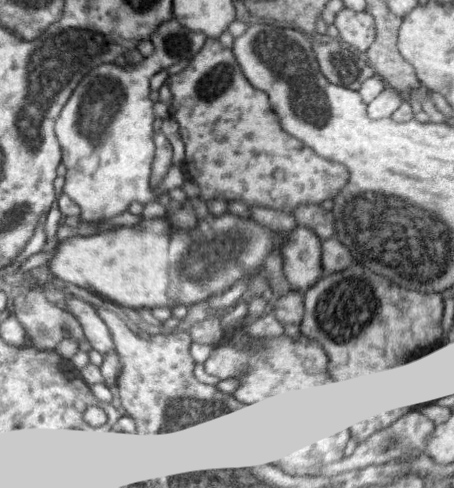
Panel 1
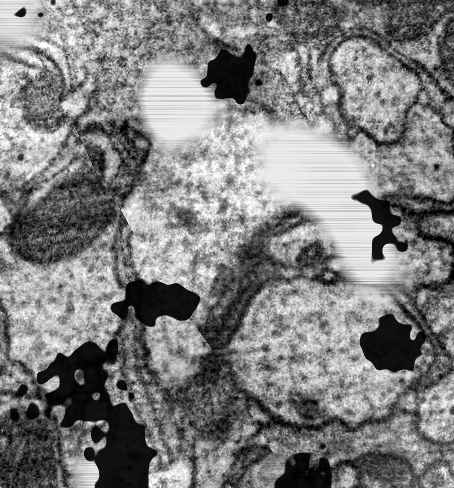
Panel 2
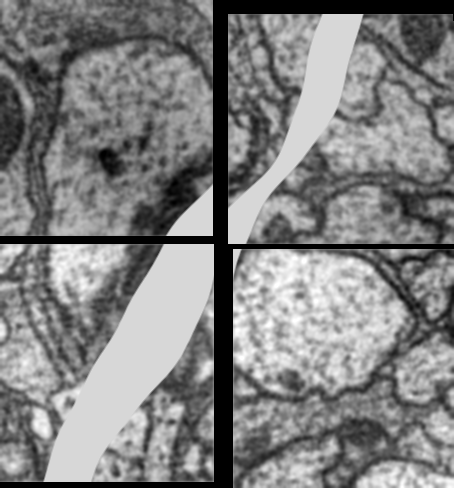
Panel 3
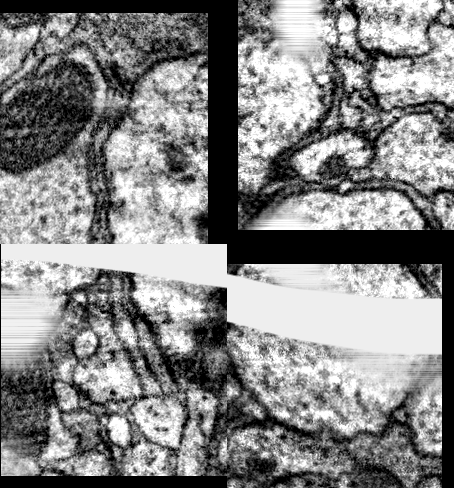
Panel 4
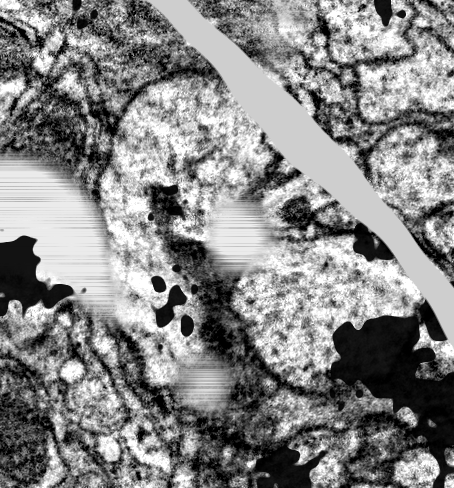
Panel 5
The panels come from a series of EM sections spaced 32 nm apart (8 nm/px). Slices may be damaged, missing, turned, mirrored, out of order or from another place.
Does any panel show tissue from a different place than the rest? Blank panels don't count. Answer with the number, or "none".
1

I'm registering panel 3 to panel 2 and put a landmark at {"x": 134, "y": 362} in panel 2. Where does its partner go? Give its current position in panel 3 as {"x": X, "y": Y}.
{"x": 36, "y": 279}

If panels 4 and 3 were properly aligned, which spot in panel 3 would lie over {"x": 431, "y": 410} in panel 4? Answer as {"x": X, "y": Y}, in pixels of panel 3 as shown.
{"x": 417, "y": 366}

